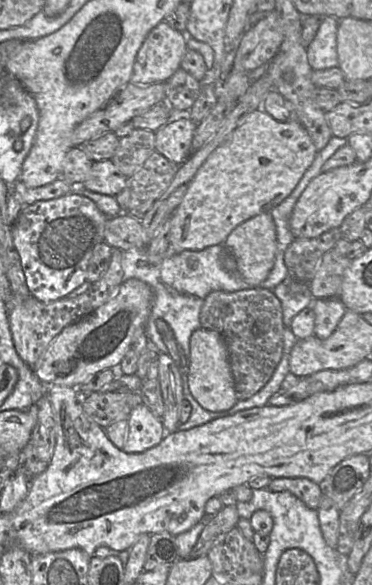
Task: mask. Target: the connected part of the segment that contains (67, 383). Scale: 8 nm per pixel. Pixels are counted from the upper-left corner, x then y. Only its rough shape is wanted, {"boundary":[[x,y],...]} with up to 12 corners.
{"boundary":[[126,279],[65,327],[33,366],[78,389],[118,367],[146,330],[153,291]]}

